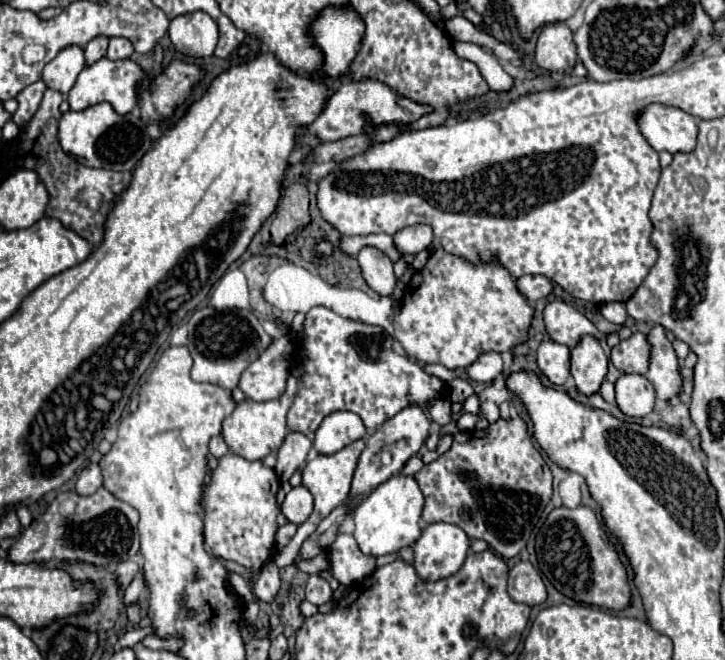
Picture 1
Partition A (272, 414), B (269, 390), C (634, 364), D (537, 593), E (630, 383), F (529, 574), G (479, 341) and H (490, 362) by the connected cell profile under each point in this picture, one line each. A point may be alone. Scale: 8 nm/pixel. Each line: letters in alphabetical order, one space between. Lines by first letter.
A
B
C
D F
E
G
H

